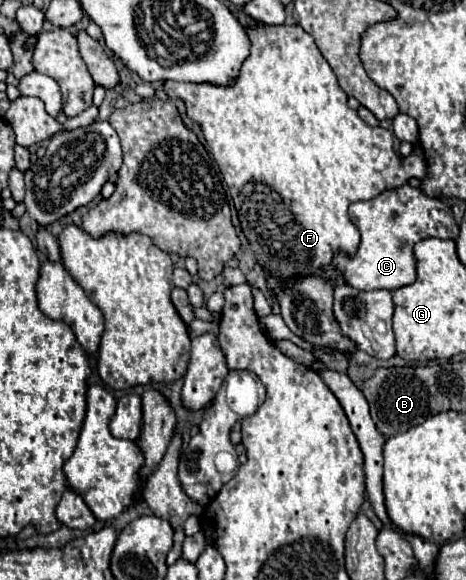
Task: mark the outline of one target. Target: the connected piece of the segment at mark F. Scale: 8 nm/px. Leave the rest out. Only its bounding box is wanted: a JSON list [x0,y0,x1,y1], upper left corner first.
[164,25,426,295]

